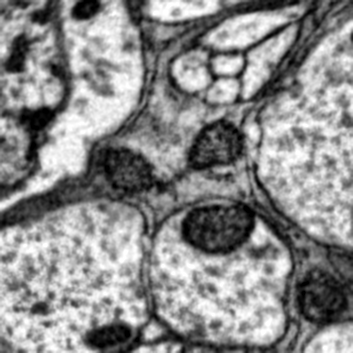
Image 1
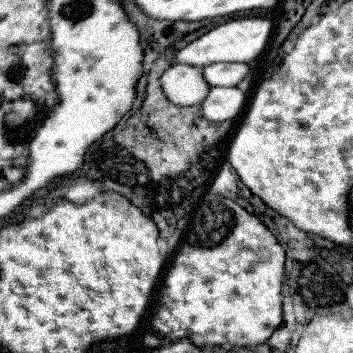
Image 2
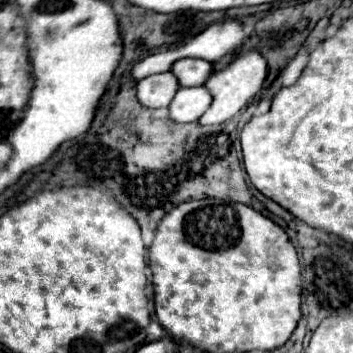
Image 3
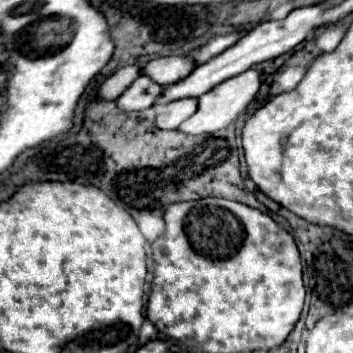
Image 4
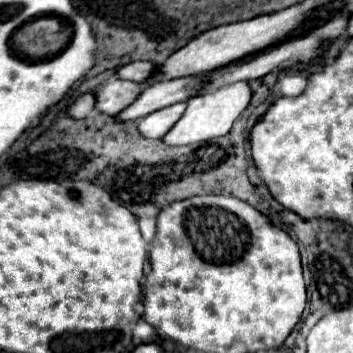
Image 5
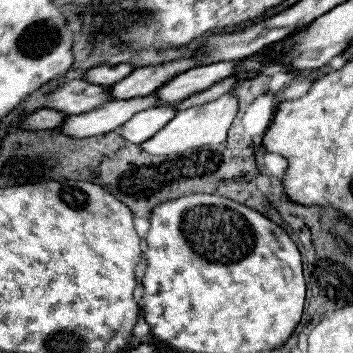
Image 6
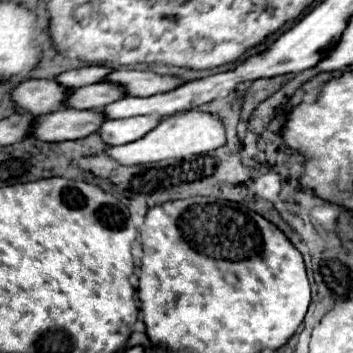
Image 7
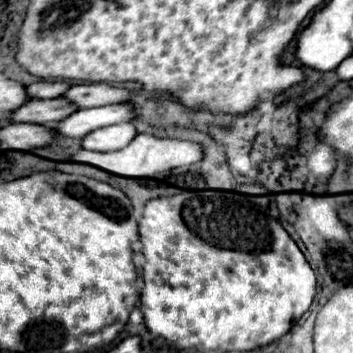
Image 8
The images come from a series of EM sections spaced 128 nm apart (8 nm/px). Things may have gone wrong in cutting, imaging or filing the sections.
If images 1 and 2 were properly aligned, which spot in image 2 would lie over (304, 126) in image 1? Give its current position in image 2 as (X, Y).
(287, 121)

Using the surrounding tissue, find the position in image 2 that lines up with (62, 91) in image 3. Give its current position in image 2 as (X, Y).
(68, 93)

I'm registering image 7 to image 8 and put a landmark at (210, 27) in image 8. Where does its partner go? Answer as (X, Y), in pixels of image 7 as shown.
(212, 18)

